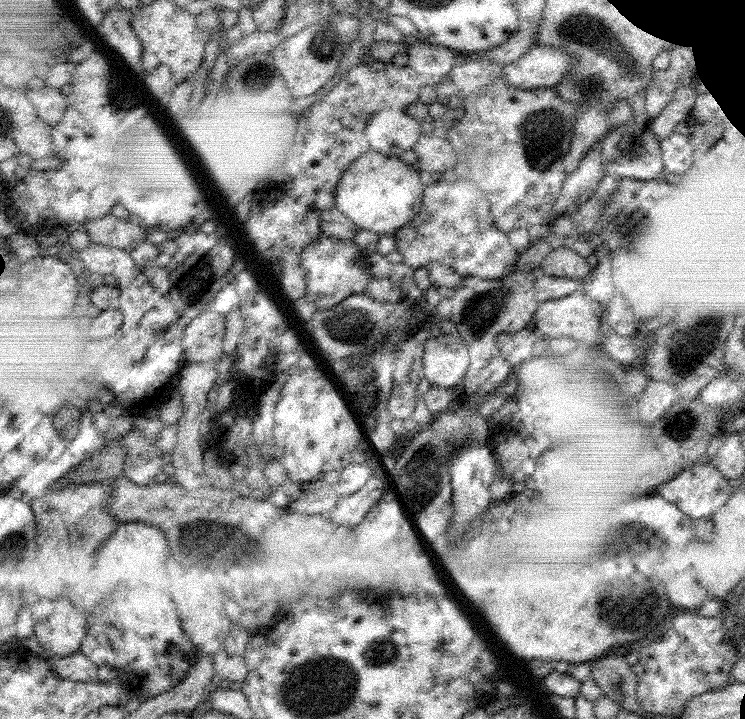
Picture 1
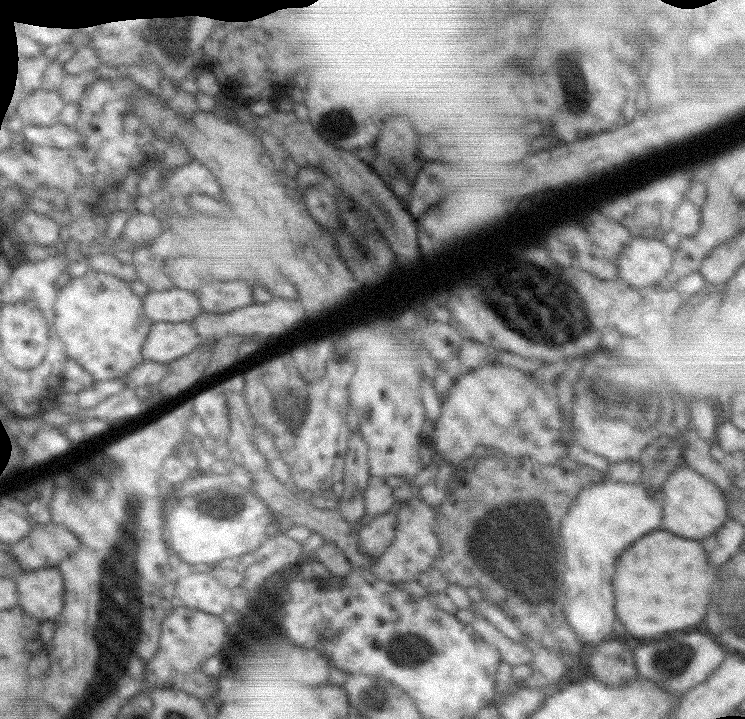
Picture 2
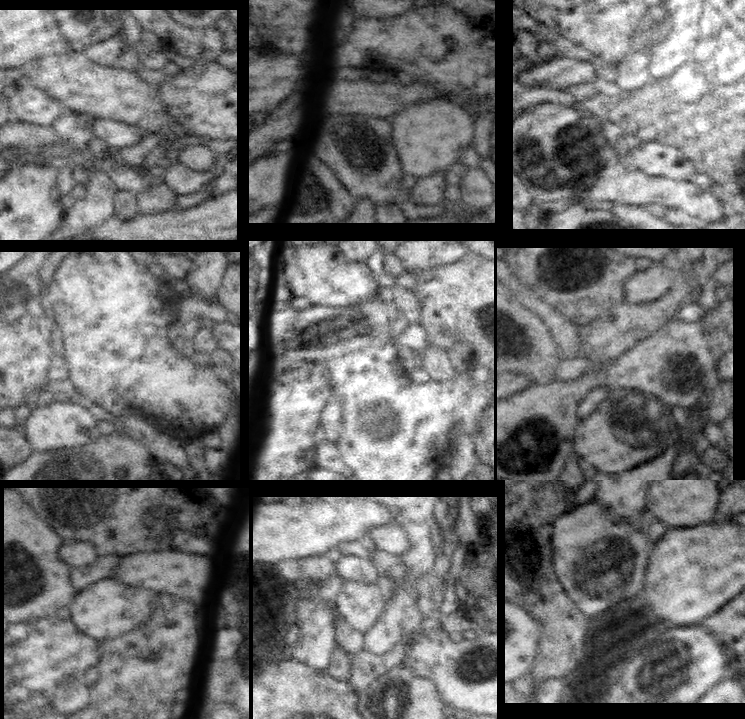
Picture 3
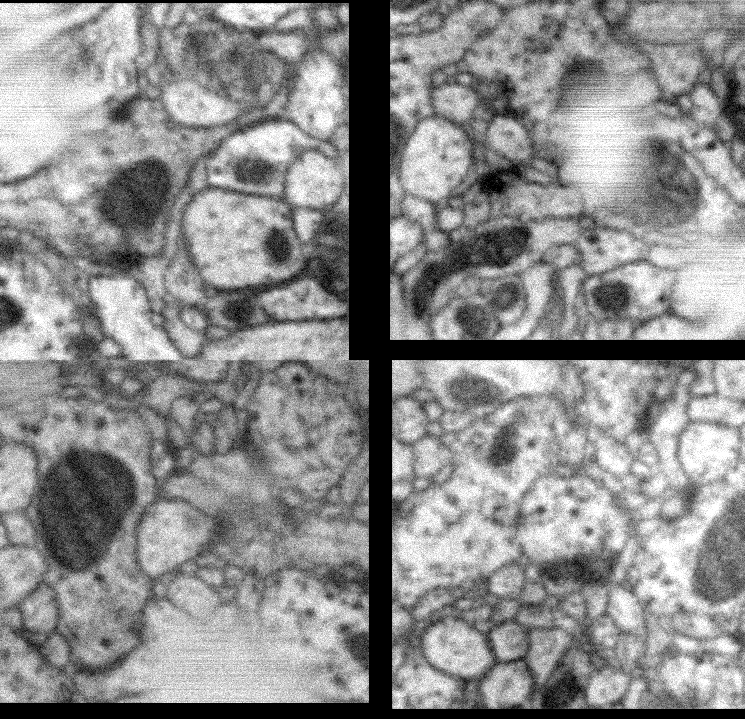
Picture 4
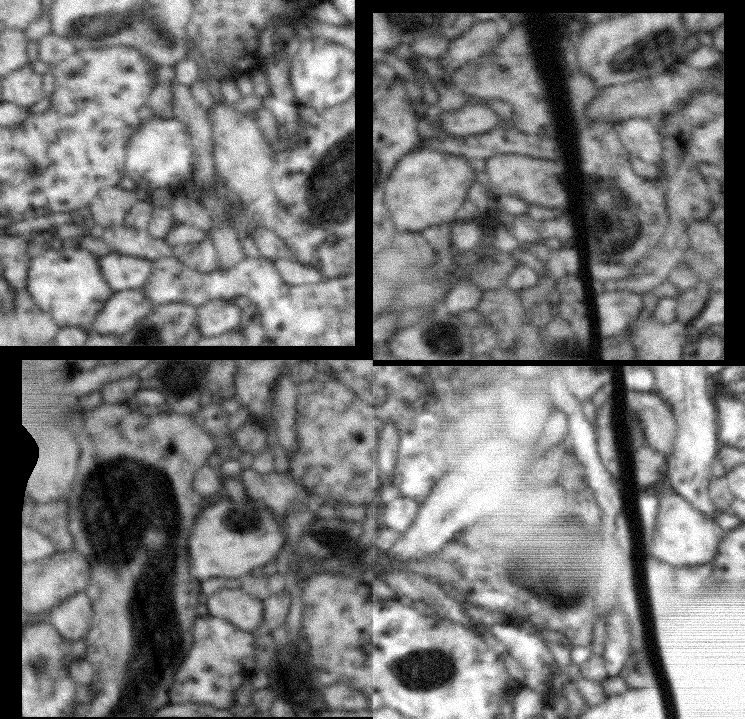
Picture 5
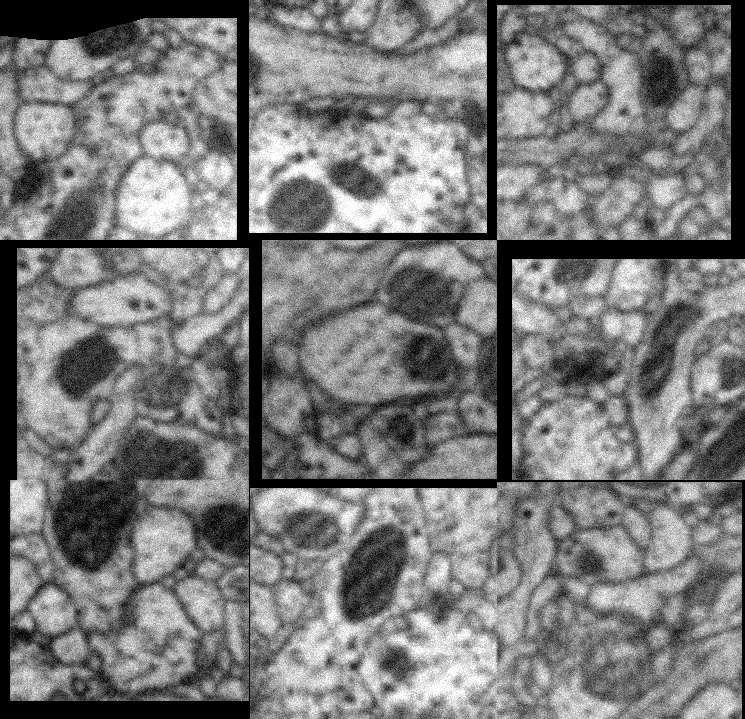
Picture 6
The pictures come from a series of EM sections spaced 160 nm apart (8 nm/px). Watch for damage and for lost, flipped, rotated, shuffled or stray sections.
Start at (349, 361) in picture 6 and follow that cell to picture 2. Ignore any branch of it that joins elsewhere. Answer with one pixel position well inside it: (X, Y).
(661, 584)

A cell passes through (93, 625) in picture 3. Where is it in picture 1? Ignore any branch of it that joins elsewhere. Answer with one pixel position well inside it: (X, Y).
(59, 626)

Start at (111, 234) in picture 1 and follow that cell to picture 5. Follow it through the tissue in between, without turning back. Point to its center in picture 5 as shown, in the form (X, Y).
(109, 209)

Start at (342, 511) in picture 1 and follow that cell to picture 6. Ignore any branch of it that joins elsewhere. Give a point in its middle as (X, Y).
(357, 18)

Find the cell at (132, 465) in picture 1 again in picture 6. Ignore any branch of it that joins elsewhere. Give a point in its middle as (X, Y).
(634, 235)

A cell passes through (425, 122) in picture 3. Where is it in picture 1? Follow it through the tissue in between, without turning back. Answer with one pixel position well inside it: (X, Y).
(381, 195)

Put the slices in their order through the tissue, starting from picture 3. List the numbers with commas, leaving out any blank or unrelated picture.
3, 2, 5, 4, 6, 1

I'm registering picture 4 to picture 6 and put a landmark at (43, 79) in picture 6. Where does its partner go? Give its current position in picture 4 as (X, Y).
(694, 411)

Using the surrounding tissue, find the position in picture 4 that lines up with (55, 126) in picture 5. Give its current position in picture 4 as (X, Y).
(459, 490)

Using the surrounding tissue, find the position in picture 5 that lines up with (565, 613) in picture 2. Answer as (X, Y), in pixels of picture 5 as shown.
(595, 629)

